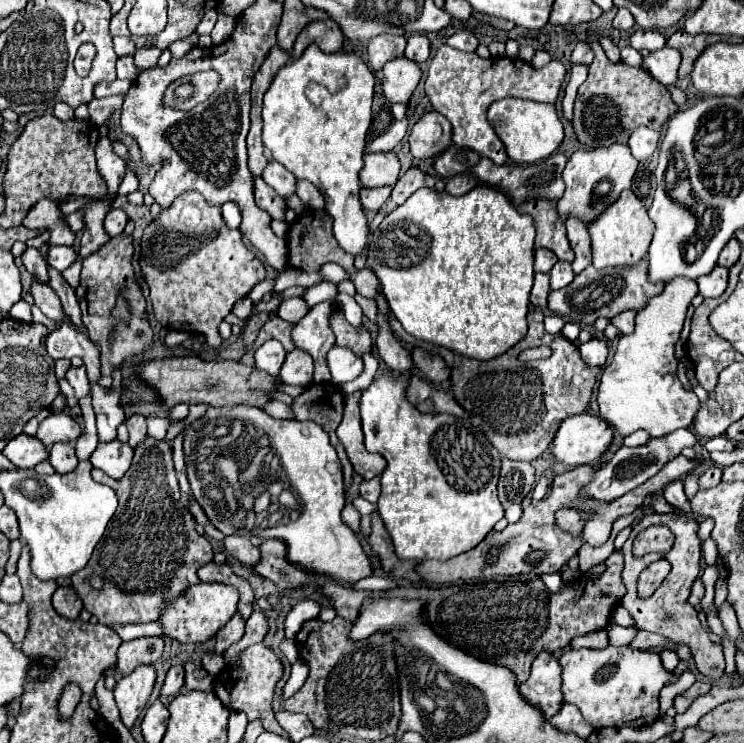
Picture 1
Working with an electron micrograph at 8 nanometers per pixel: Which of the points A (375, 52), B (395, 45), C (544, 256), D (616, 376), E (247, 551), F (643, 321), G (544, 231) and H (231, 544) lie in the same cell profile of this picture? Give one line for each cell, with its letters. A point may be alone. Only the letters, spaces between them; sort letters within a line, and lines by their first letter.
A B
C
D F
E H
G

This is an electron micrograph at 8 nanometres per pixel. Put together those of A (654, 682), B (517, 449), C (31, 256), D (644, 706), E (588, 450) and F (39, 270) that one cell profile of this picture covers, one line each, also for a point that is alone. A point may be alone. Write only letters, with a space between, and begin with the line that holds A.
A D
B
C F
E

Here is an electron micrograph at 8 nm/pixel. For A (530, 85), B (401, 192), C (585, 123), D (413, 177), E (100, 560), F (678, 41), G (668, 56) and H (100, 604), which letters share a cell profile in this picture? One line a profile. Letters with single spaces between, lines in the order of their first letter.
A
B D
C
E H
F
G

